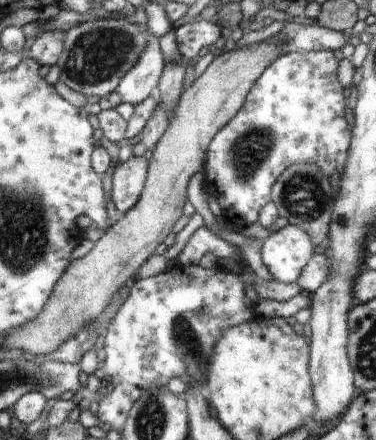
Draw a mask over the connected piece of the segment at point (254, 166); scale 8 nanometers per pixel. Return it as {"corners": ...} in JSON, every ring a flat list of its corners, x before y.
{"corners":[[333,51,289,52,272,61,256,79,246,95,242,109,209,143,203,165,207,189,212,190,225,219,241,231,257,222,260,210,271,201,271,189,285,169,296,163,314,162,328,177,336,172,342,176,342,169,348,157,352,139,346,121,348,93,337,78,339,61]]}

